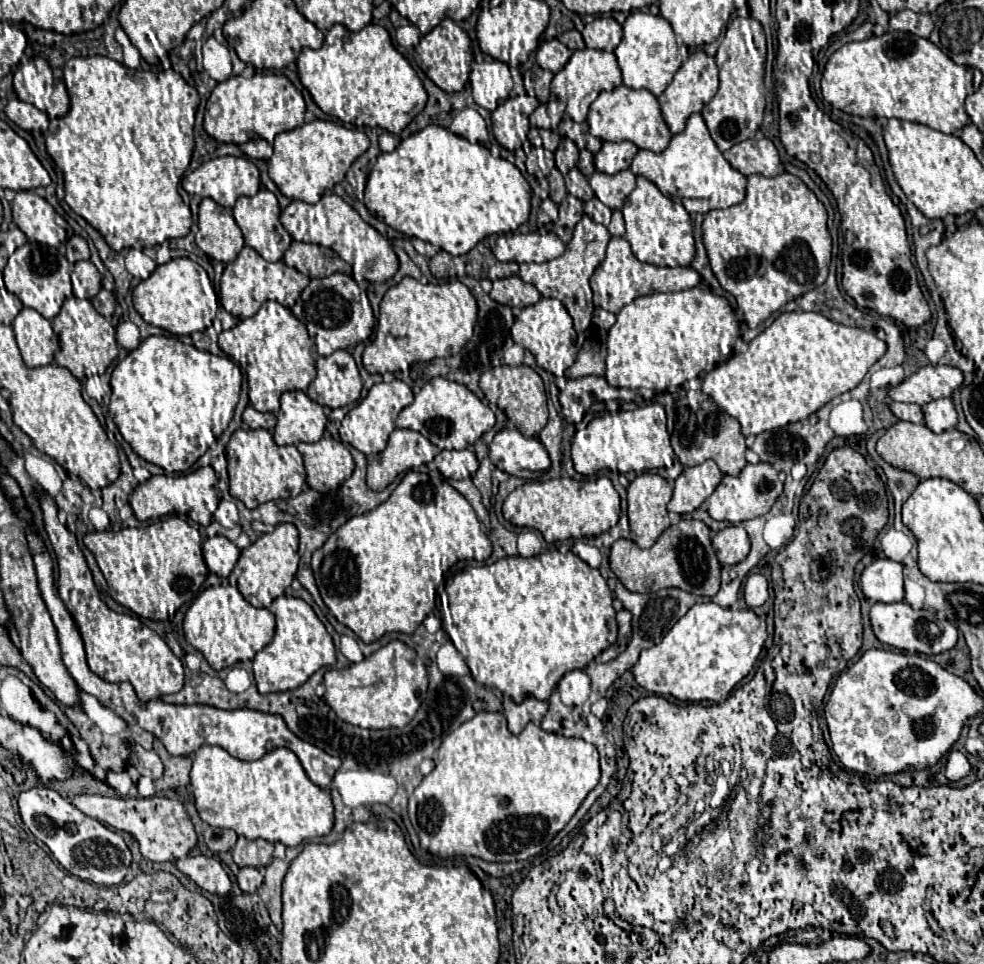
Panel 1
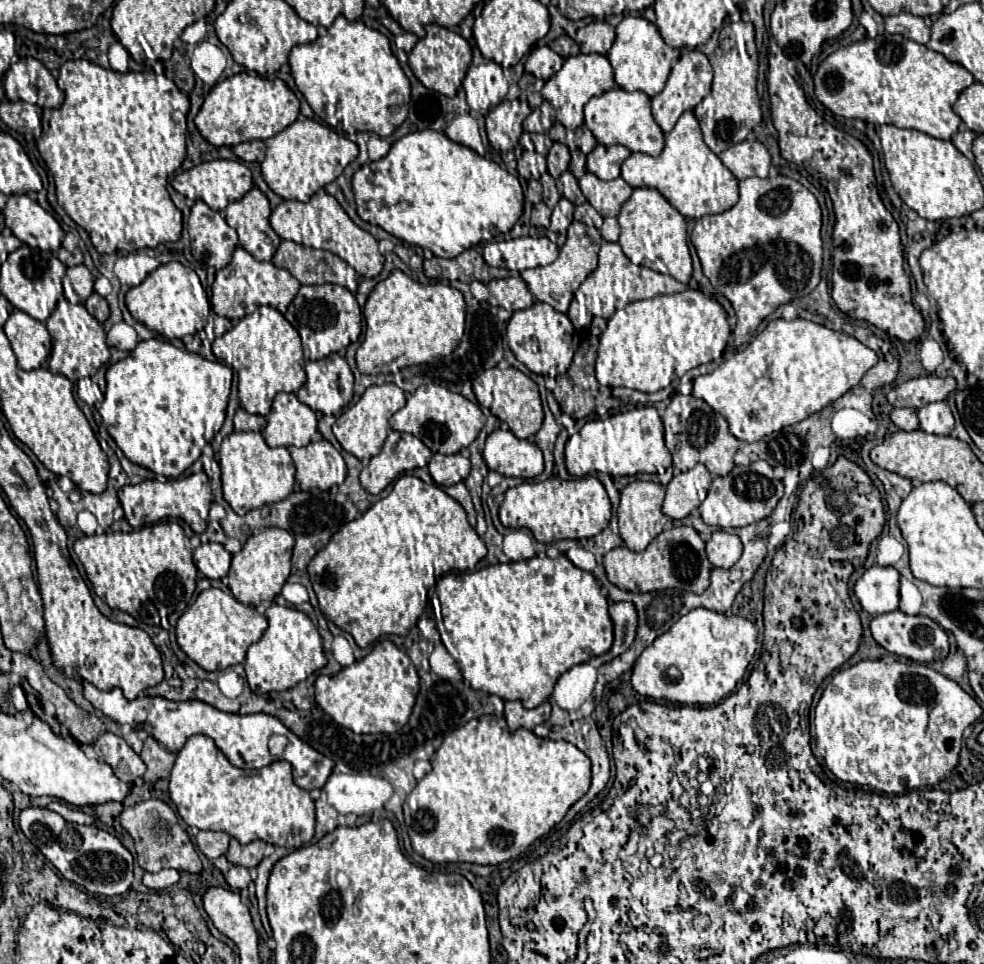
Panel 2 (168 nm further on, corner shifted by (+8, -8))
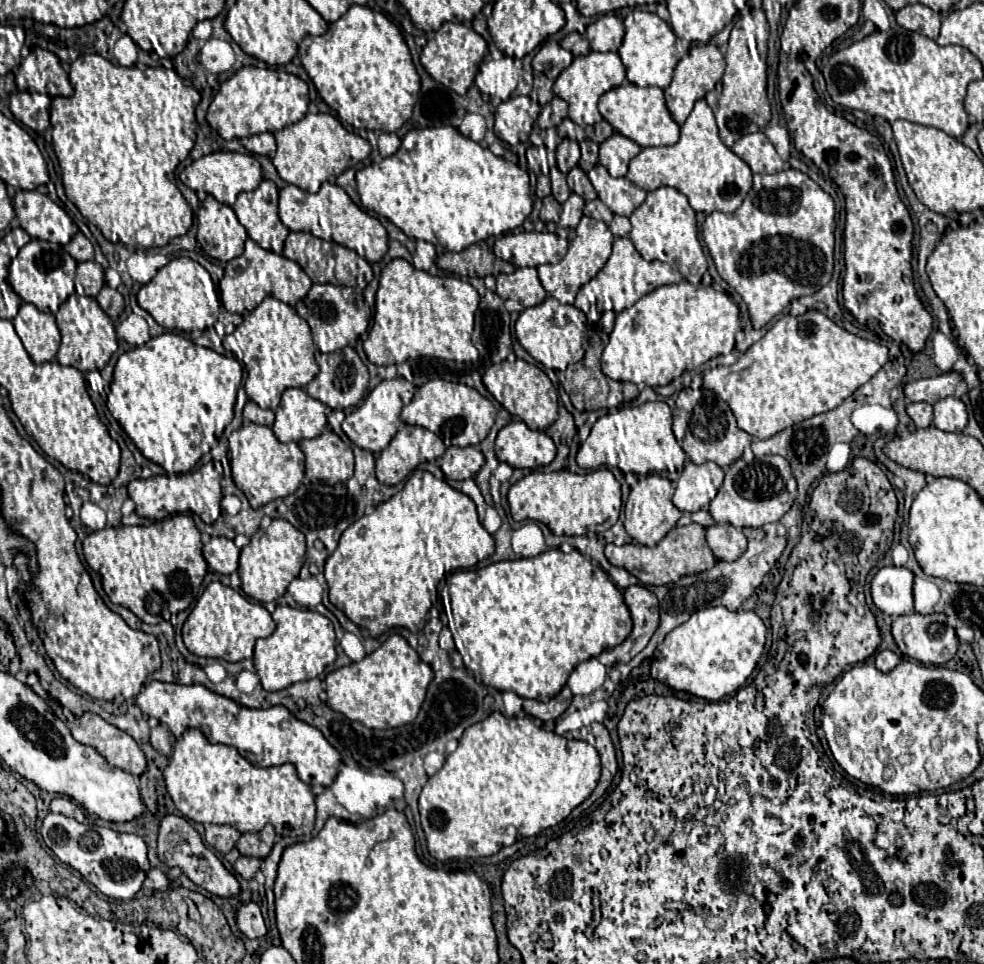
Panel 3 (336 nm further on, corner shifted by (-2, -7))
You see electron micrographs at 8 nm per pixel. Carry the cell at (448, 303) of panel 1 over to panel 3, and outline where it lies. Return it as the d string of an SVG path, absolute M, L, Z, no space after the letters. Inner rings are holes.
M392 260L380 276L376 292L374 324L364 342L368 360L376 366L402 364L408 358L428 356L456 362L474 362L478 350L470 342L478 292L458 278L438 278L416 270L406 260Z

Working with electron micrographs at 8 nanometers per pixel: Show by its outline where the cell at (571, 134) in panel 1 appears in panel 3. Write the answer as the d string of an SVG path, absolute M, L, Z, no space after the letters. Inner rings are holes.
M566 117L561 124L557 127L558 135L564 139L568 138L575 140L578 143L585 140L584 138L584 128L576 123L574 123L570 118Z

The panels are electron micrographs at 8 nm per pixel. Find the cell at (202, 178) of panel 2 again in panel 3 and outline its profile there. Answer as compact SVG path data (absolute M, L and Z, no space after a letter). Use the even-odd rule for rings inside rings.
M214 152L208 156L202 156L200 160L194 160L190 166L186 166L180 172L180 180L192 188L194 192L212 194L218 202L232 206L236 202L236 196L242 192L252 192L262 182L262 168L258 160L250 154L238 154L238 152Z

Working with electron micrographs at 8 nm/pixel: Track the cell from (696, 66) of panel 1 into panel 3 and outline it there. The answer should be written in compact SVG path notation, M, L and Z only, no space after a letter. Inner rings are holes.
M698 44L698 46L690 48L690 52L674 68L672 84L664 90L666 106L672 114L672 118L676 120L676 124L682 126L686 122L688 114L692 112L694 102L702 100L710 90L714 90L714 86L720 82L722 74L724 74L724 56L720 54L720 50L714 44Z

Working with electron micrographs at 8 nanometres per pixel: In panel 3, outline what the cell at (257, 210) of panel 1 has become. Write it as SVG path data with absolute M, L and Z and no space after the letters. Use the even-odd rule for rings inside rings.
M262 180L256 190L240 194L232 208L240 224L246 228L248 236L258 246L262 246L264 250L274 250L276 254L282 252L284 240L288 238L290 230L282 226L278 218L278 188L272 180Z

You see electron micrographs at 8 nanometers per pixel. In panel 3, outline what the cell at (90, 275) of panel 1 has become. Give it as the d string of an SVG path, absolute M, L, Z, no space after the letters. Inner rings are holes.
M80 262L77 265L74 282L78 295L96 296L104 286L104 270L96 262Z

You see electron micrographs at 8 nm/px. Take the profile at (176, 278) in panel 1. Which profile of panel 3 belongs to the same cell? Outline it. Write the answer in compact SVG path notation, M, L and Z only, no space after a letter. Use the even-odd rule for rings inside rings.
M174 258L164 268L160 268L156 278L152 278L150 284L140 288L138 304L160 326L184 332L203 331L214 326L221 310L217 287L210 274L190 258Z

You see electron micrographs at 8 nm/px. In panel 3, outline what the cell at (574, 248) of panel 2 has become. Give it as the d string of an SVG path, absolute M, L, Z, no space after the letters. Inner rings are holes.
M584 216L580 220L578 228L576 228L576 238L570 244L568 254L558 264L552 264L552 266L544 264L544 266L538 268L538 276L540 276L540 282L542 282L544 290L562 304L574 304L574 298L576 298L578 290L584 284L588 284L606 264L606 260L610 256L610 250L612 250L612 242L614 242L614 236L604 222L594 220L590 216Z

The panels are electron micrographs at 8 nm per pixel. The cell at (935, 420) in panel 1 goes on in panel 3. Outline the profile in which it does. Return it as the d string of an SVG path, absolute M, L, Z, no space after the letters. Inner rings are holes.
M948 396L934 404L934 426L944 432L962 432L968 424L968 412L962 400Z

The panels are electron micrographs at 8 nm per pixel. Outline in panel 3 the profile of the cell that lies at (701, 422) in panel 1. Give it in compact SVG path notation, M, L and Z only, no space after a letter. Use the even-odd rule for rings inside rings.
M684 388L676 398L672 414L674 414L674 436L694 464L704 464L712 460L720 468L726 468L742 456L746 446L752 444L752 436L736 426L736 418L728 408L728 404L710 390Z

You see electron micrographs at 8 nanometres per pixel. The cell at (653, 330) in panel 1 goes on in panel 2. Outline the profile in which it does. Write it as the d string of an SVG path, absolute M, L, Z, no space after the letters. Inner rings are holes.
M686 289L684 293L672 293L672 295L658 295L654 299L642 299L642 301L634 301L634 303L628 303L624 309L618 309L610 319L608 319L608 327L606 331L600 335L600 345L598 345L598 357L596 357L596 379L602 383L602 385L608 385L608 387L630 387L630 389L638 389L638 391L644 391L644 393L654 393L658 389L664 389L672 383L672 379L676 377L682 377L686 371L702 365L702 363L708 363L712 359L718 359L730 339L732 330L728 325L728 319L726 319L726 311L724 307L710 299L702 291L694 291L694 289Z

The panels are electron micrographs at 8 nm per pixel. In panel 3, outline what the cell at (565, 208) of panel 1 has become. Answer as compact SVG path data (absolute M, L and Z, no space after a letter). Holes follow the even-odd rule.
M572 192L570 198L562 204L560 224L568 230L574 230L582 218L582 210L584 210L584 198Z

